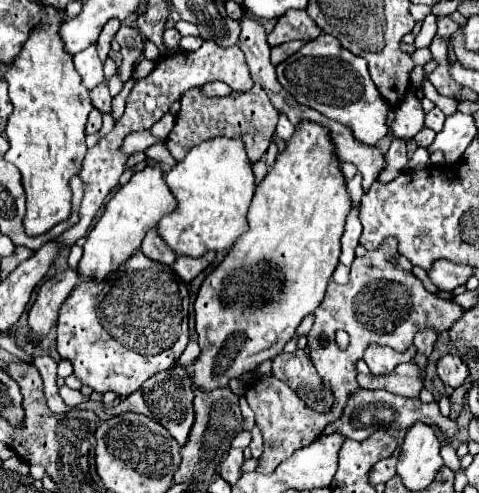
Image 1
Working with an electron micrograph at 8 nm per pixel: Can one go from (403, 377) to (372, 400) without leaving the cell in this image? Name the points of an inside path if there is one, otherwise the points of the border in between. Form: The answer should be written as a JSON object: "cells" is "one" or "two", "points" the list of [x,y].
{"cells":"two","points":[[359,388],[368,390],[383,390],[395,395],[400,395],[401,397],[419,398]]}

